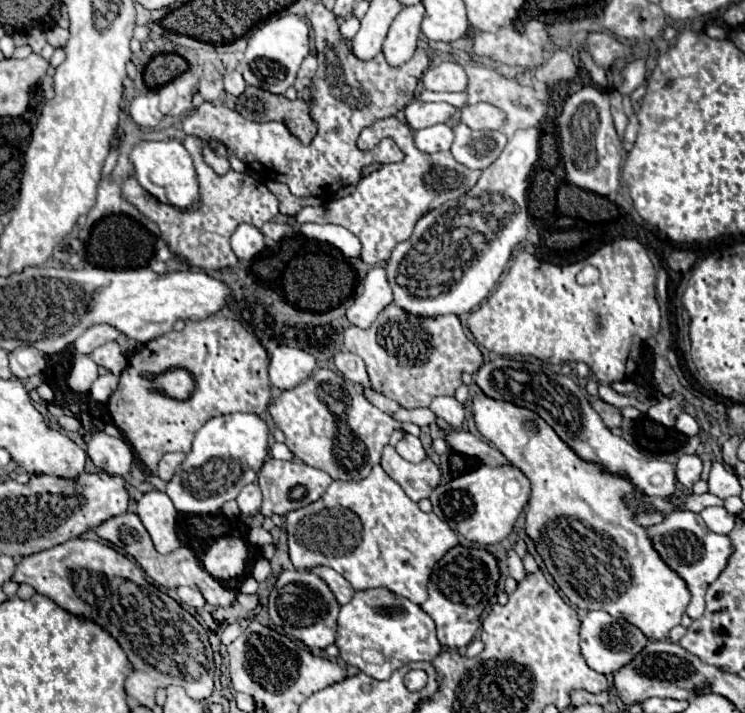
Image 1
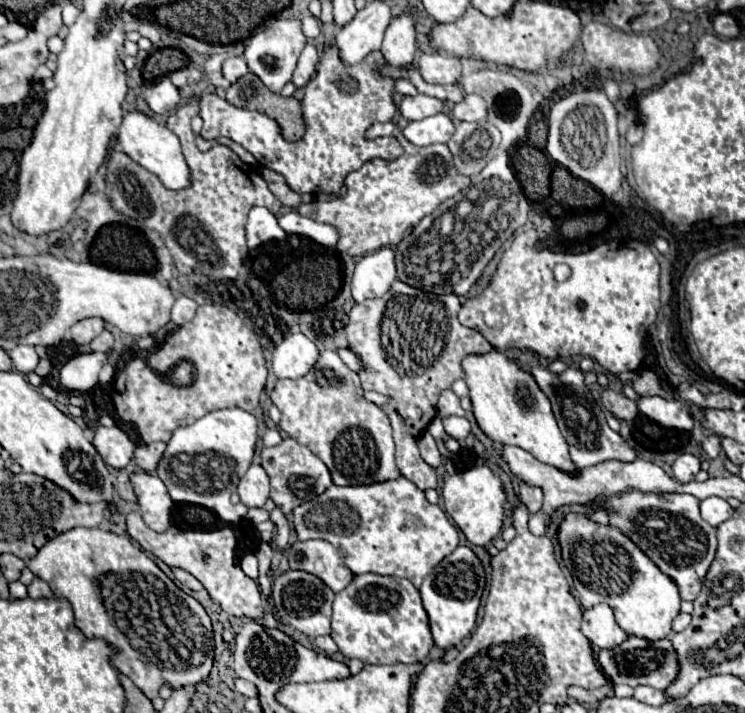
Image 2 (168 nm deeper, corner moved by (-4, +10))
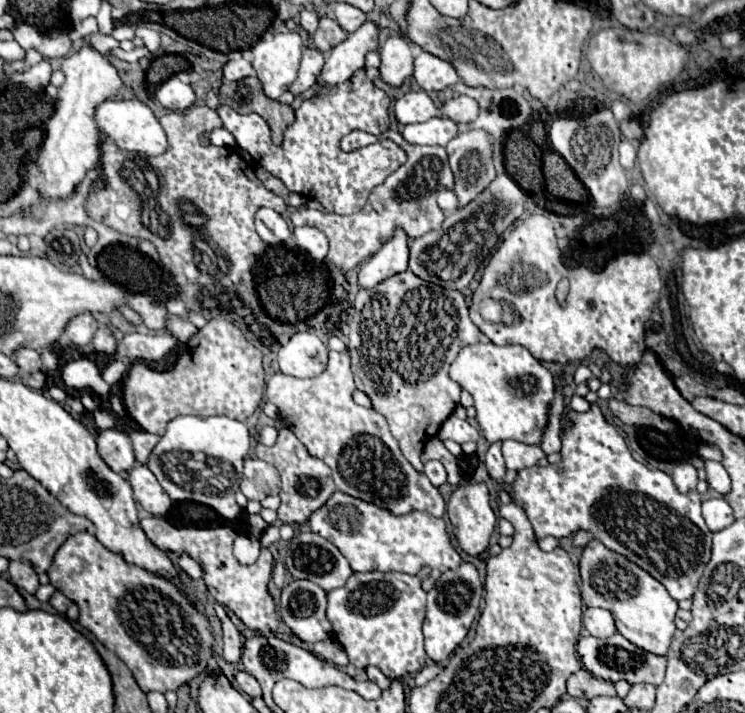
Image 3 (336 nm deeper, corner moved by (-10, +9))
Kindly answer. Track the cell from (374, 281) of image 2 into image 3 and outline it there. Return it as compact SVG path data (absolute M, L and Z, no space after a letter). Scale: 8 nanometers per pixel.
M395 230L395 234L387 242L383 242L383 246L367 262L363 262L359 270L359 286L373 288L381 280L407 270L407 262L407 234L403 234L403 230Z

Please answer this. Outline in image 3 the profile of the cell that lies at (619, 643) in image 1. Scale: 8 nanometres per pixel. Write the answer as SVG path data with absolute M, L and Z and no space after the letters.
M587 608L583 612L583 626L595 638L609 638L611 634L617 632L611 612L603 608Z

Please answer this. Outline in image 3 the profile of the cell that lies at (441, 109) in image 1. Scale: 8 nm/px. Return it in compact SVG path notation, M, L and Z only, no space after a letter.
M407 92L401 98L397 98L393 112L399 124L413 124L437 116L439 108L435 106L427 92Z

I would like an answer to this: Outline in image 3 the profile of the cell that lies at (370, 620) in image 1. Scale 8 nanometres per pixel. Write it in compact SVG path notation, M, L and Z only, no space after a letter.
M353 572L345 586L327 592L327 618L331 622L335 640L345 648L353 666L377 666L389 678L403 678L407 674L419 672L427 664L421 632L421 624L425 618L425 598L427 592L421 588L417 576L399 572Z

